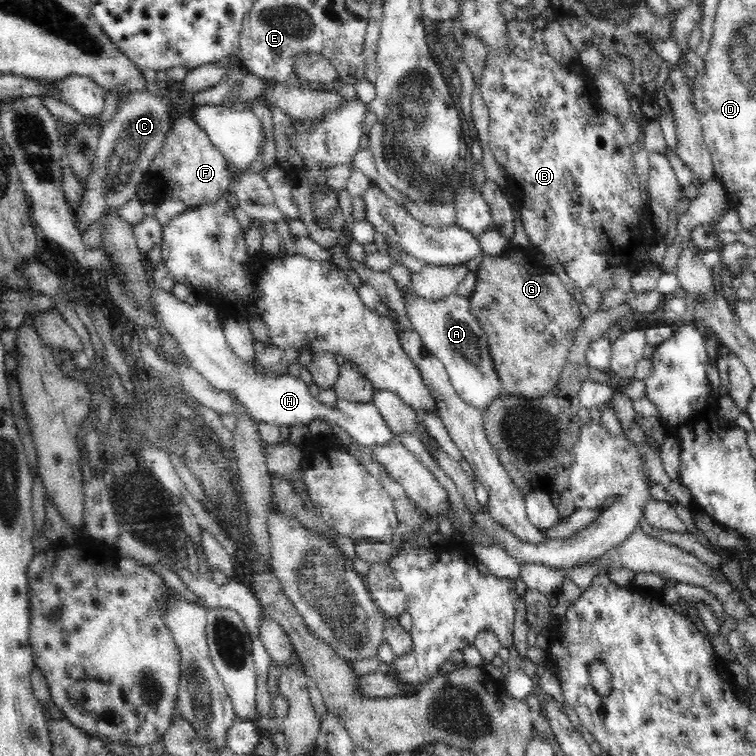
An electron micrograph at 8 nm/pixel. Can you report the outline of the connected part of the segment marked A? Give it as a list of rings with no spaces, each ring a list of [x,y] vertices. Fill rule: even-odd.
[[[408,288],[402,290],[401,297],[413,328],[418,331],[427,351],[444,363],[447,378],[462,402],[483,412],[496,397],[505,394],[504,383],[494,367],[484,328],[470,309],[470,297],[452,293],[444,299],[428,301]]]

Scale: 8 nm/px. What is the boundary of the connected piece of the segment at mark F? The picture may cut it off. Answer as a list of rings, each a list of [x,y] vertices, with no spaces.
[[[191,111],[175,113],[171,127],[166,132],[160,150],[154,155],[145,177],[135,188],[140,205],[151,203],[153,192],[163,189],[166,199],[179,200],[188,209],[228,200],[232,192],[232,176],[226,157],[214,146],[210,137],[192,117]]]

